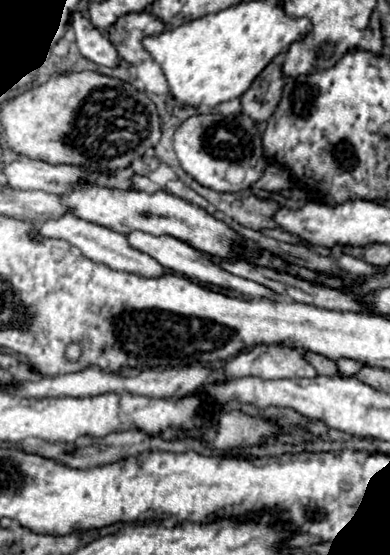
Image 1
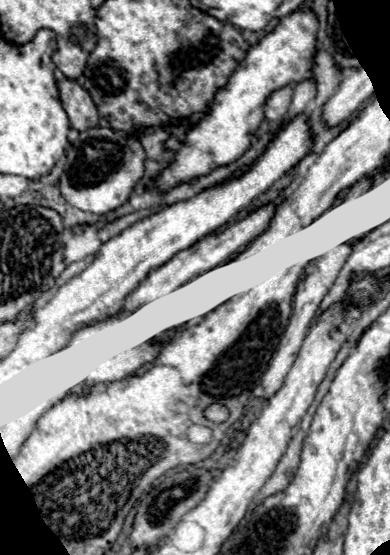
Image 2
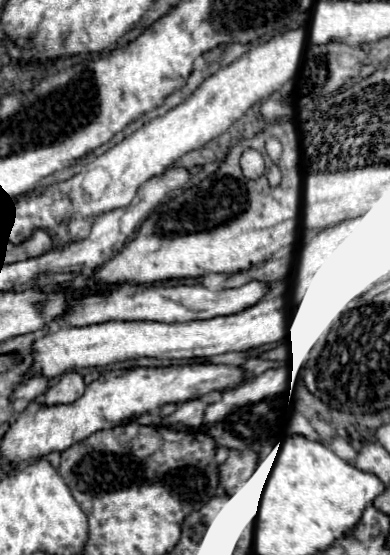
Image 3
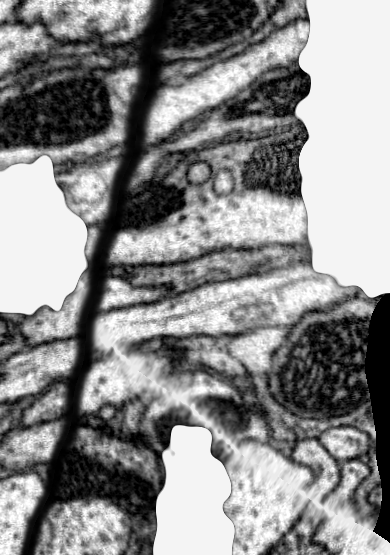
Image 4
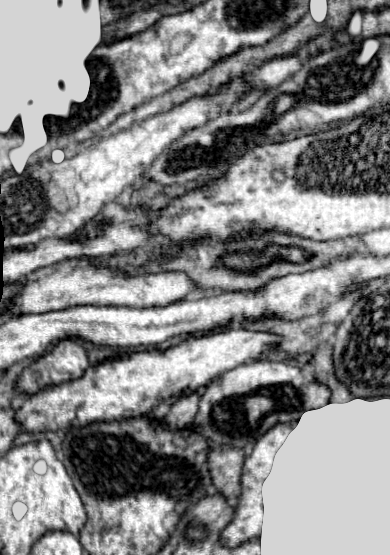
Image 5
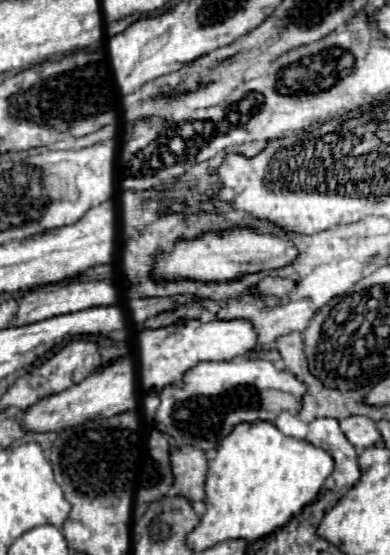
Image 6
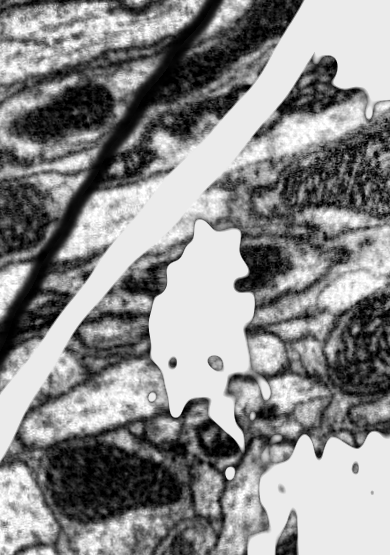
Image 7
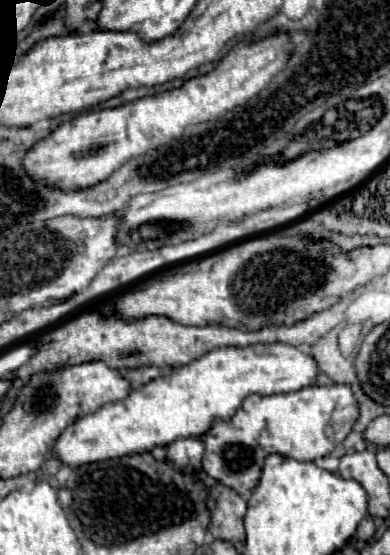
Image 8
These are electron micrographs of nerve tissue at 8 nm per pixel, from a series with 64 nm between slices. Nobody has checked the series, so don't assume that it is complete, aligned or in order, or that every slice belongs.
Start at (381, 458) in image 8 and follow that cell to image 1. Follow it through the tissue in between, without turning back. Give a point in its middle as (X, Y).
(92, 42)

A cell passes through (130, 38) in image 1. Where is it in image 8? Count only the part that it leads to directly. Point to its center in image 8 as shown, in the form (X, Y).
(361, 466)

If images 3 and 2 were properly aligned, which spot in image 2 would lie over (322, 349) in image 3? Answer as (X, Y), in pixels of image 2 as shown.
(49, 250)

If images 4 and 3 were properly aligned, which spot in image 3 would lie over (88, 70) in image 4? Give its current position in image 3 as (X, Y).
(82, 64)

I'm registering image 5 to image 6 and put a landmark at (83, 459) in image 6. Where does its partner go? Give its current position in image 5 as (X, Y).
(91, 465)

